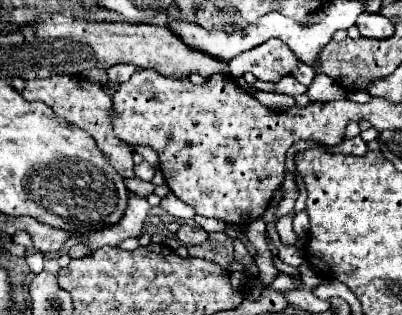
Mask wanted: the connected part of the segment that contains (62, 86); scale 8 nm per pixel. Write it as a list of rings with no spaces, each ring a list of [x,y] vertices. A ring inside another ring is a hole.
[[[52,76],[46,80],[28,80],[26,88],[22,92],[26,100],[40,100],[48,104],[58,118],[64,118],[70,124],[76,124],[78,128],[86,130],[98,144],[98,148],[108,156],[112,166],[124,176],[124,178],[134,178],[134,162],[132,162],[132,148],[118,140],[112,132],[112,124],[108,120],[108,110],[112,106],[110,96],[104,92],[100,84],[92,84],[86,78],[80,76]]]

